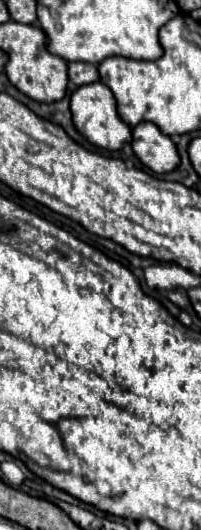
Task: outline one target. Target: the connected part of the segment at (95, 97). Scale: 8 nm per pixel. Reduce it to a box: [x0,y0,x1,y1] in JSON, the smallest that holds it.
[71,82,133,150]

